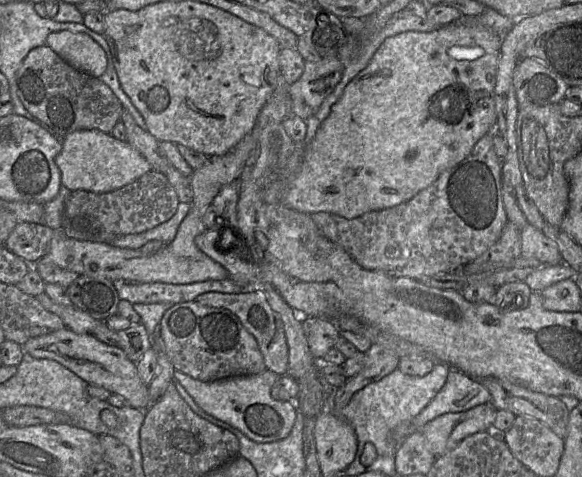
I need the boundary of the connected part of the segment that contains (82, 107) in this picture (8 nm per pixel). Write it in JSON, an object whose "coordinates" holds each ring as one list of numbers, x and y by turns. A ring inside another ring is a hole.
{"coordinates":[[47,45,38,46,29,51,17,71,17,86,18,96,25,108,54,129,62,139,67,134,78,130,100,130,111,134,114,126,121,120,124,110,122,102,100,78,76,69]]}

